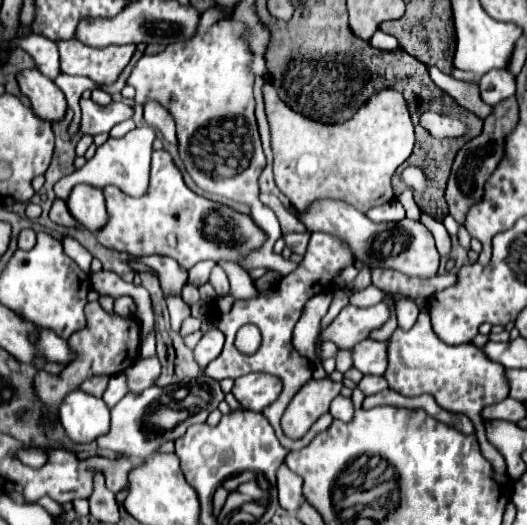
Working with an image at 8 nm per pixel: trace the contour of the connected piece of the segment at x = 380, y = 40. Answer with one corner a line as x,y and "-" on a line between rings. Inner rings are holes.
380,29
368,39
368,43
370,43
372,47
376,47
376,49
384,49
384,51
394,51
394,49
398,49
398,41
392,39
390,35
382,33

